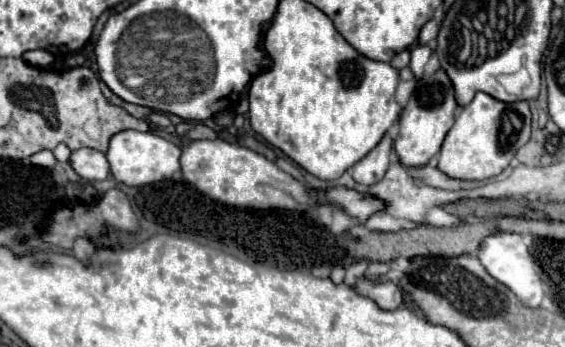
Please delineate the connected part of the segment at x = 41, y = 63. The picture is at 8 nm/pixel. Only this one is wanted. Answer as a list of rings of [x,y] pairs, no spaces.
[[[35,49],[35,51],[25,51],[23,53],[23,59],[33,65],[33,67],[47,67],[53,63],[53,55],[49,51],[43,51],[43,49]]]

